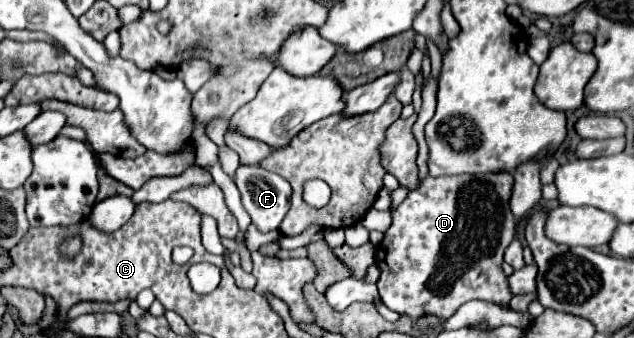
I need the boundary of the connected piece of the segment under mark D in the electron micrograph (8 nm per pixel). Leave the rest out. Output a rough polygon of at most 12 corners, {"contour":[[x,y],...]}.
{"contour":[[427,176],[377,246],[411,320],[507,304],[513,176]]}

